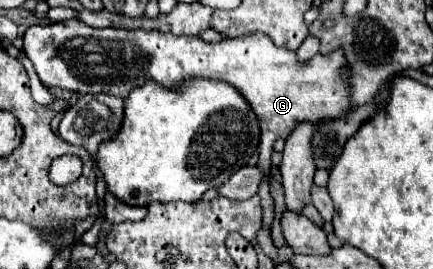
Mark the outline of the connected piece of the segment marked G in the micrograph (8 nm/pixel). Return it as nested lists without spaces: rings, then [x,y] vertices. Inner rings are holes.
[[[73,18],[57,24],[37,24],[27,28],[23,36],[23,50],[33,62],[39,80],[49,88],[65,88],[77,94],[111,94],[125,98],[131,88],[155,80],[161,86],[181,86],[193,78],[211,78],[231,84],[247,100],[257,114],[261,142],[259,142],[259,170],[265,178],[259,184],[259,198],[267,200],[269,170],[273,142],[287,138],[299,122],[321,122],[349,110],[349,88],[341,80],[339,70],[345,66],[345,56],[333,52],[329,56],[317,54],[309,64],[299,64],[295,52],[275,46],[265,34],[245,38],[227,38],[223,42],[205,42],[195,36],[175,36],[159,30],[125,30],[125,28],[91,28]]]

